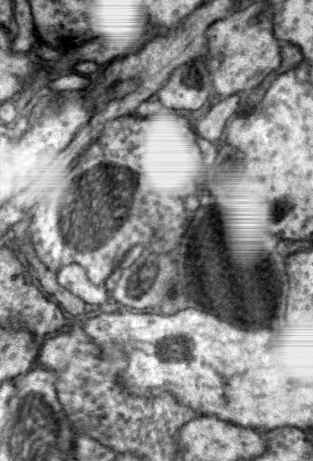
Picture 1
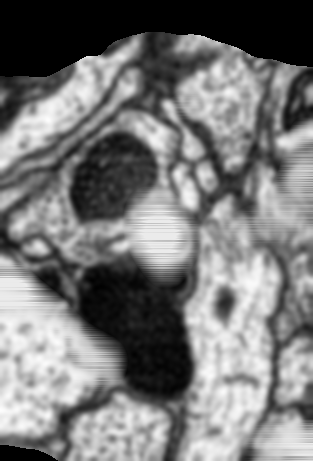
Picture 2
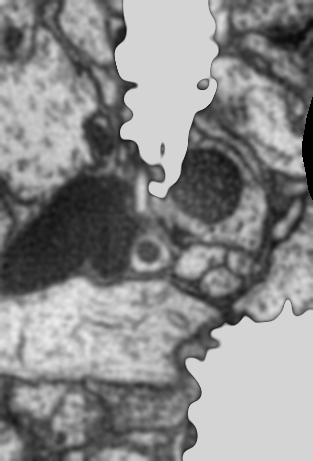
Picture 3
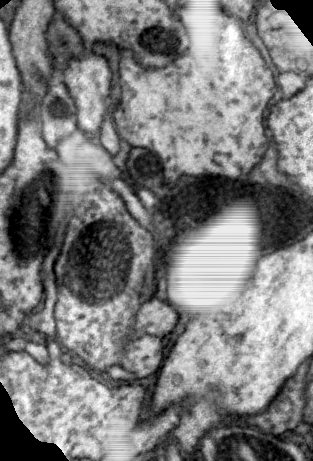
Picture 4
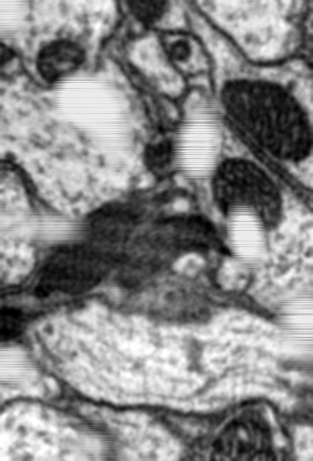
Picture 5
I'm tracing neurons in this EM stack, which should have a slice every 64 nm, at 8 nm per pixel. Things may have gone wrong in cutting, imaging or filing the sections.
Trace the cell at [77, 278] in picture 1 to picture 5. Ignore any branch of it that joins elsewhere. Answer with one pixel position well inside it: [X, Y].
[234, 274]

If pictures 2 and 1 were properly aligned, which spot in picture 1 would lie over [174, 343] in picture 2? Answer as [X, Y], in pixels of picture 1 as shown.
[227, 310]

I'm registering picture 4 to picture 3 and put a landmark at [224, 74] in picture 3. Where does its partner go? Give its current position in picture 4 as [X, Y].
[11, 188]

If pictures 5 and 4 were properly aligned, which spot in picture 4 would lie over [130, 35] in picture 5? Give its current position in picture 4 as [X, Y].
[94, 62]

